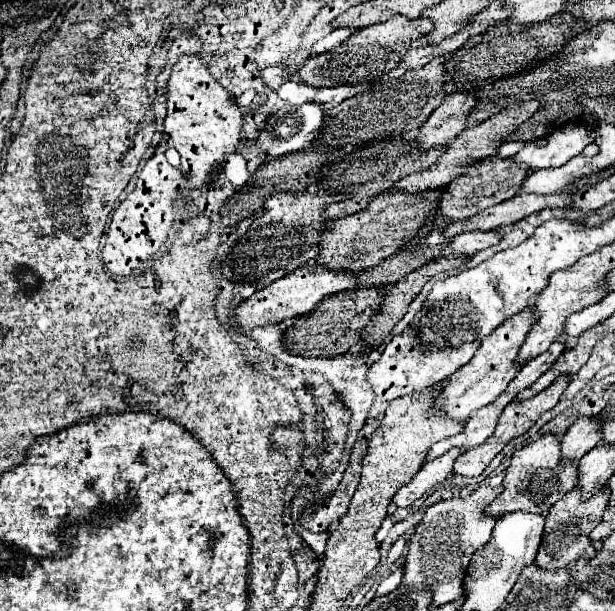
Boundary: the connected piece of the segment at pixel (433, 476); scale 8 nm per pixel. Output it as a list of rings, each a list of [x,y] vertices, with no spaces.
[[[451,449],[449,453],[433,459],[433,461],[427,461],[419,473],[407,483],[403,485],[395,497],[393,497],[393,505],[395,507],[409,507],[413,505],[417,499],[421,499],[423,495],[427,495],[437,483],[441,483],[443,479],[449,477],[451,473],[451,465],[453,461],[461,455],[459,449]]]

